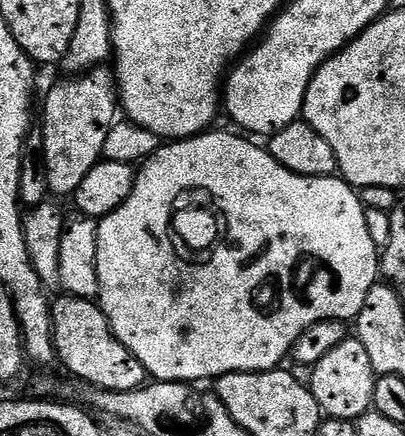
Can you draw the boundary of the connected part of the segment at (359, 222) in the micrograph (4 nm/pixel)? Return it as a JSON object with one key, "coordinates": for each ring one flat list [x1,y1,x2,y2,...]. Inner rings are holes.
{"coordinates":[[209,130,202,132,198,136,190,136,187,140,174,140,165,143,151,157,139,165,136,173,136,181,134,182,134,190,130,190,130,198,126,198,126,202,122,206,118,206,118,210,114,210,109,216,103,217,99,221,97,230,97,274,100,283,100,293,98,303,104,311,104,316,108,320,108,324,112,327,112,333,123,342,130,350,130,354,134,354,134,358,138,358,138,362,142,362,142,366,148,371,149,377,153,381,175,380,177,382,196,382,192,380,209,380,215,381,217,378,230,374,231,372,270,372,281,367,280,364,284,359,293,355,298,338,302,338,302,334,306,330,310,330,310,326,314,326,323,320,343,320,345,322,355,321,358,313,362,310,362,302,366,302,366,294,370,294,370,290,378,283,378,277,382,272,382,256,374,246,374,238,370,238,370,230,366,230,366,214,364,213,364,205,360,203,360,197,357,189,353,188,347,180,339,175,330,176,299,176,290,170,286,170,281,164,272,157,272,153,267,147,259,148,251,144,248,138,243,135,232,132,216,132,217,130]]}

